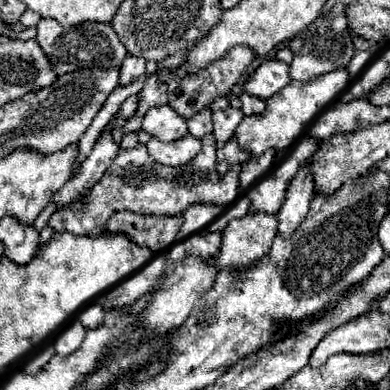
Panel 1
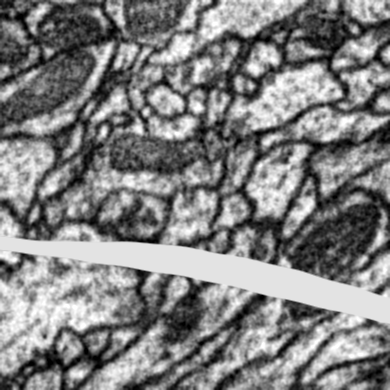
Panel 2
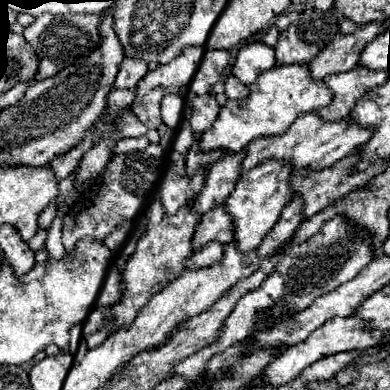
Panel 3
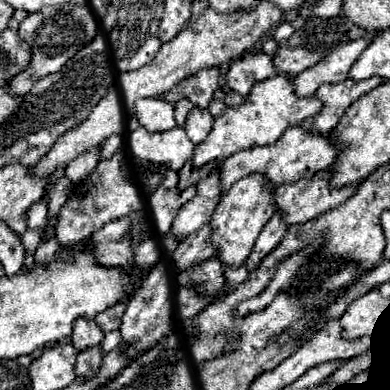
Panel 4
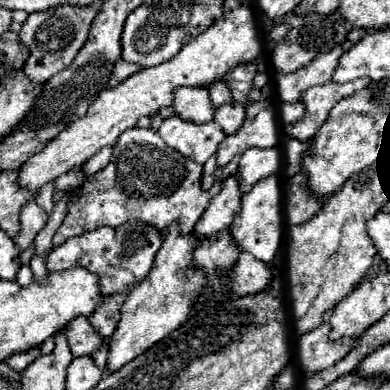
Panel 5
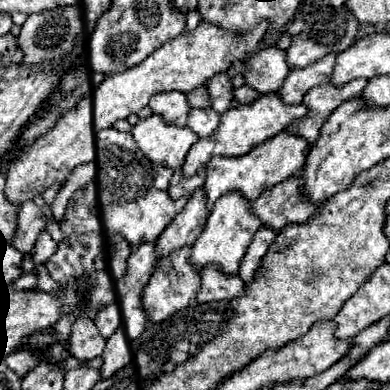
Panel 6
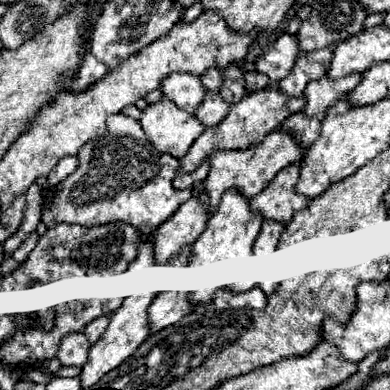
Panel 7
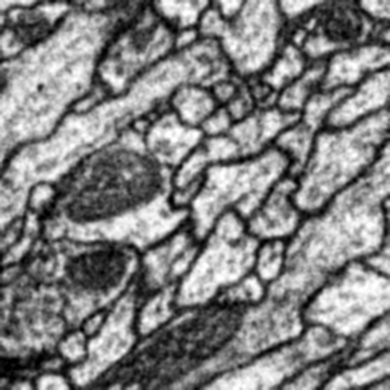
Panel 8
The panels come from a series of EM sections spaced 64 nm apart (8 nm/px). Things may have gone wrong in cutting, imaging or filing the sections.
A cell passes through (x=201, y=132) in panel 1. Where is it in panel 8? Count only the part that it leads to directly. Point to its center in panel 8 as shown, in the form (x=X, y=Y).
(x=224, y=92)

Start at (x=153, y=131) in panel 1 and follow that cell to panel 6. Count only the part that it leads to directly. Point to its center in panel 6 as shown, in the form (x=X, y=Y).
(x=173, y=107)

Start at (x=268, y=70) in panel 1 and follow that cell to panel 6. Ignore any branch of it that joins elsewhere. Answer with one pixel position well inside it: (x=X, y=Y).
(x=265, y=73)

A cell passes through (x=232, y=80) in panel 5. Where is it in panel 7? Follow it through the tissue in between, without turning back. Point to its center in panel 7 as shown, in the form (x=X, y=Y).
(x=234, y=89)

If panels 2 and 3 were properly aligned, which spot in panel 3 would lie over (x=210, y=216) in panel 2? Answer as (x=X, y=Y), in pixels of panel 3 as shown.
(x=198, y=225)

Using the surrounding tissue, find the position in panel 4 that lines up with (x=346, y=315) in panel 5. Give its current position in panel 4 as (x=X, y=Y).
(x=354, y=315)

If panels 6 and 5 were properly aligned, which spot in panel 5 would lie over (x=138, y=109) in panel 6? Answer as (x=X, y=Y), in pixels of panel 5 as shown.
(x=164, y=105)

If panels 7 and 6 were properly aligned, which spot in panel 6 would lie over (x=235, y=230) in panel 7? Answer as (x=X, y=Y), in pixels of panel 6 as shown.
(x=223, y=244)

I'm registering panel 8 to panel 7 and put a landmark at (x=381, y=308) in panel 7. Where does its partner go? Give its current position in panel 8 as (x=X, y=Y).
(x=376, y=287)

